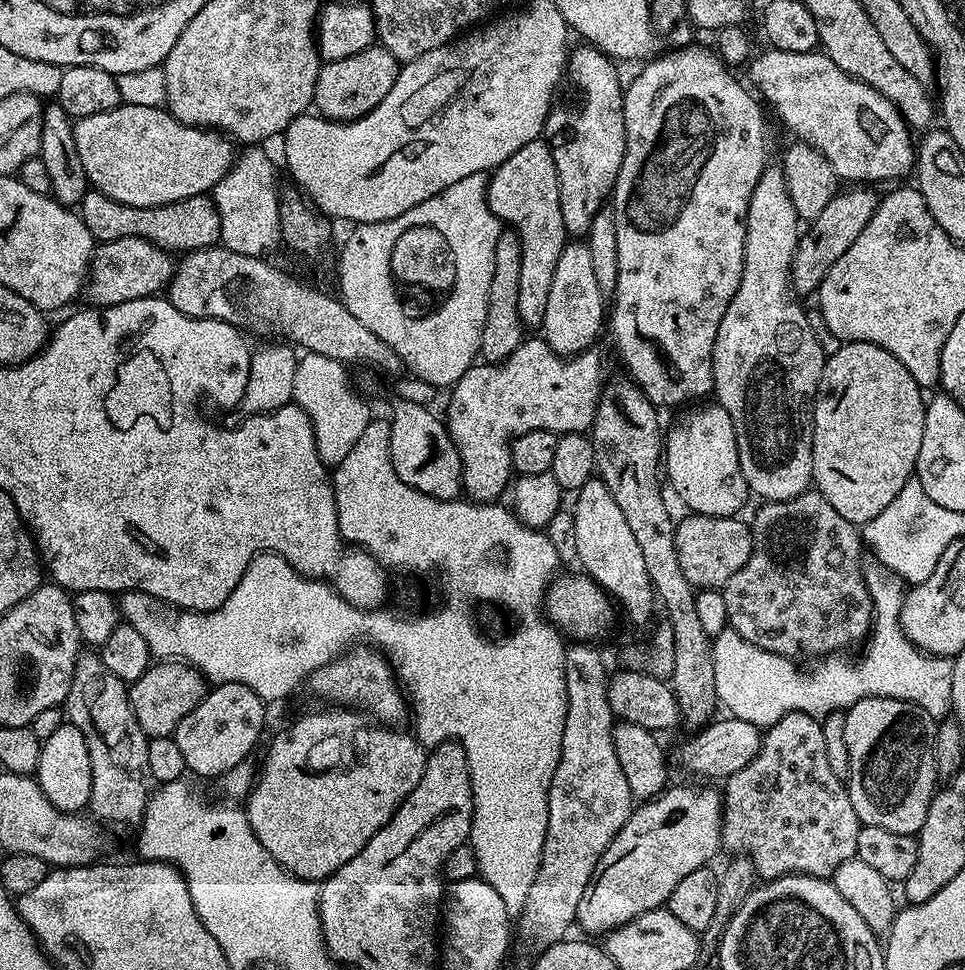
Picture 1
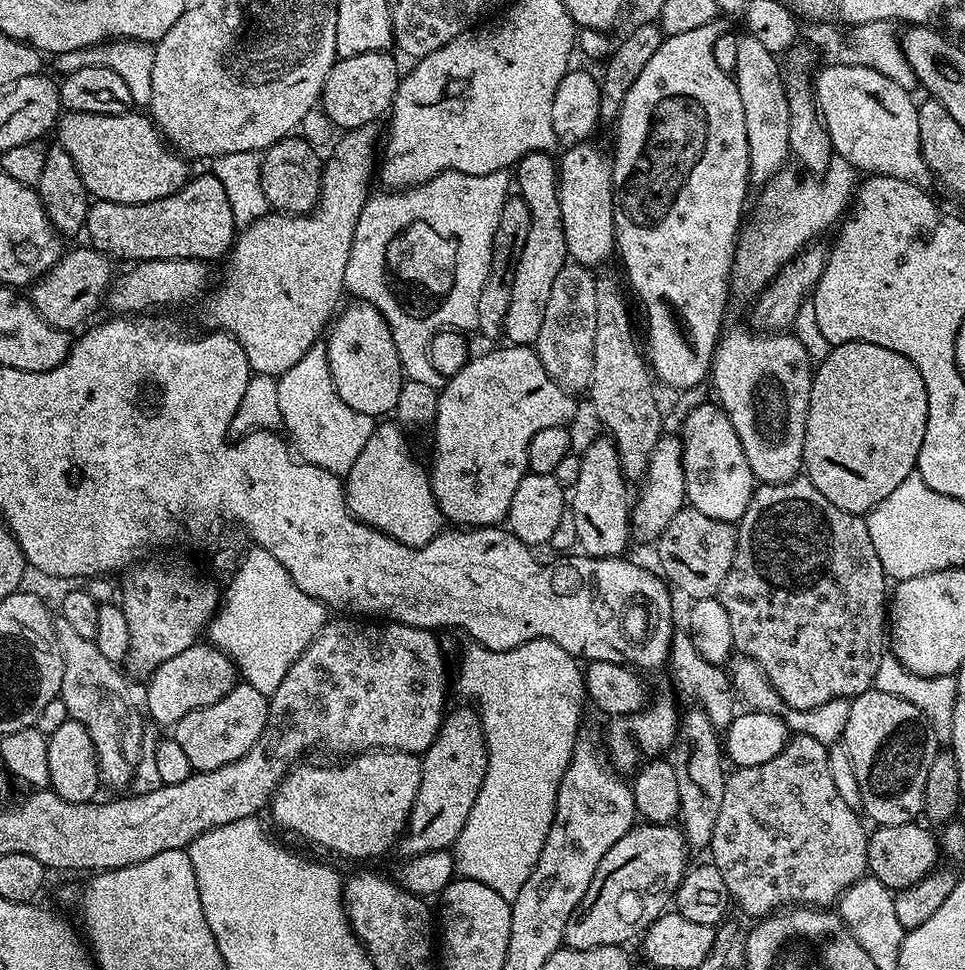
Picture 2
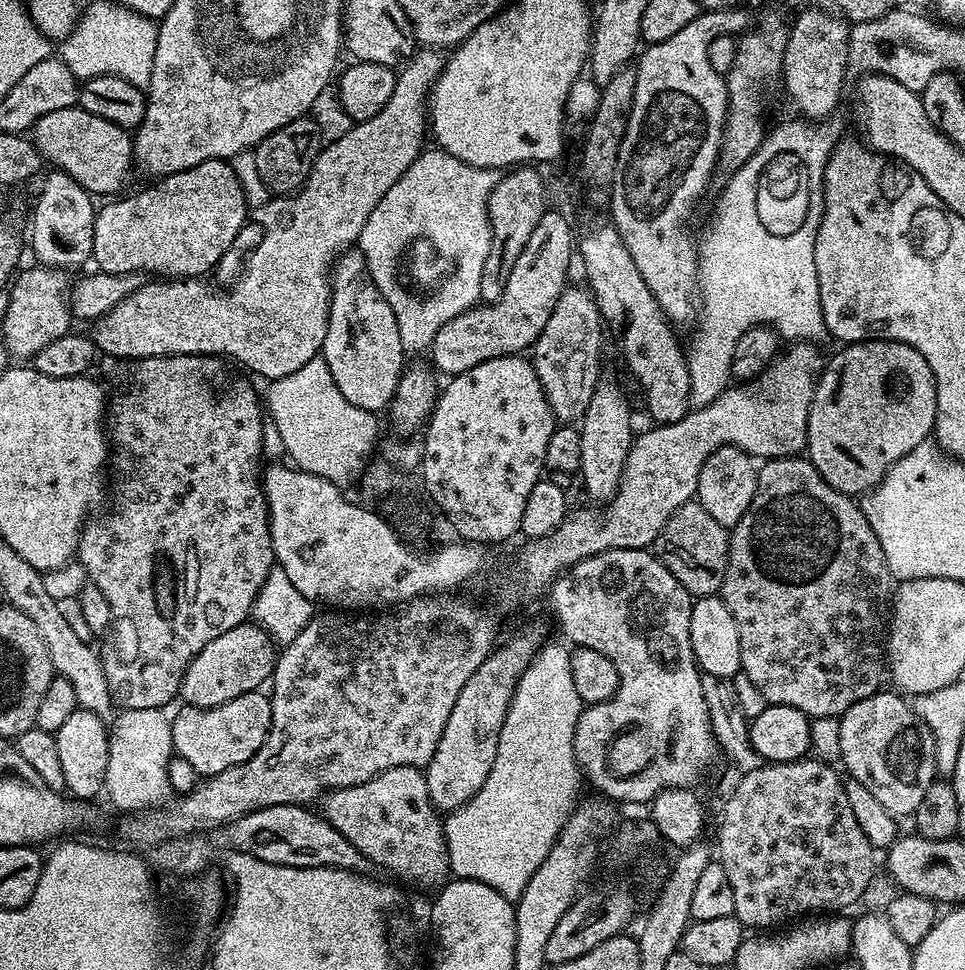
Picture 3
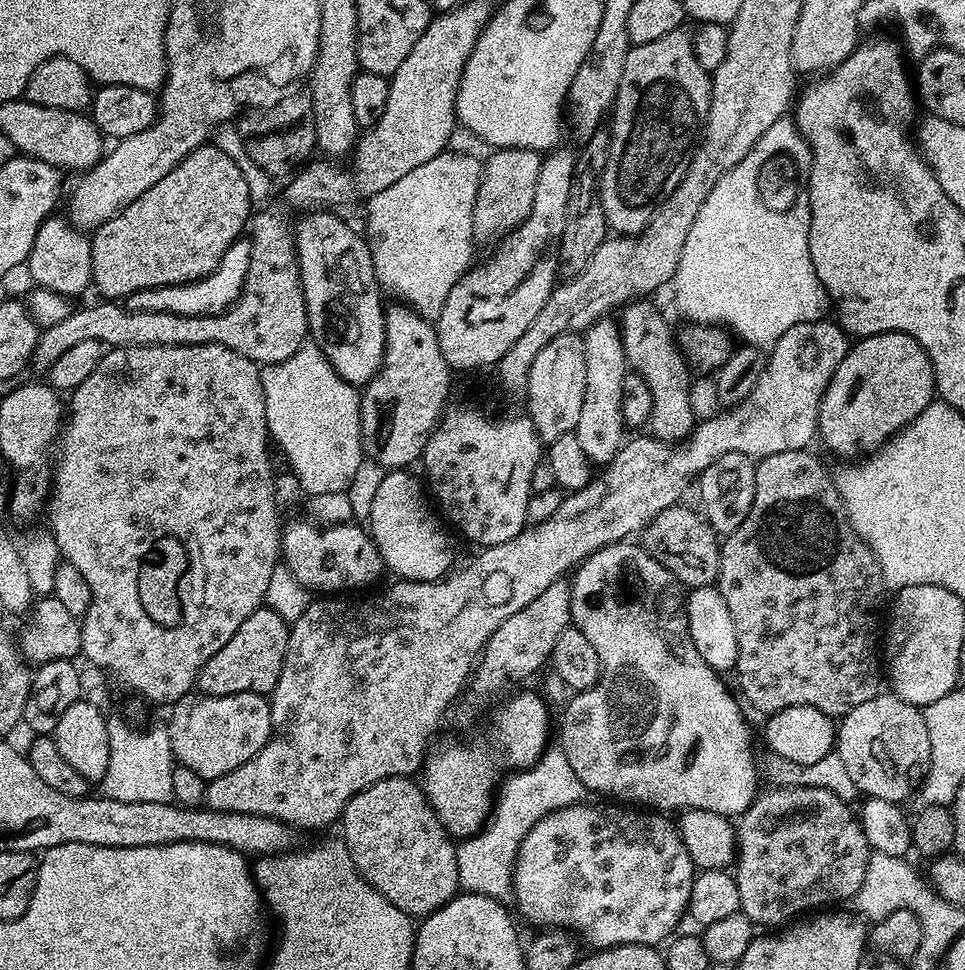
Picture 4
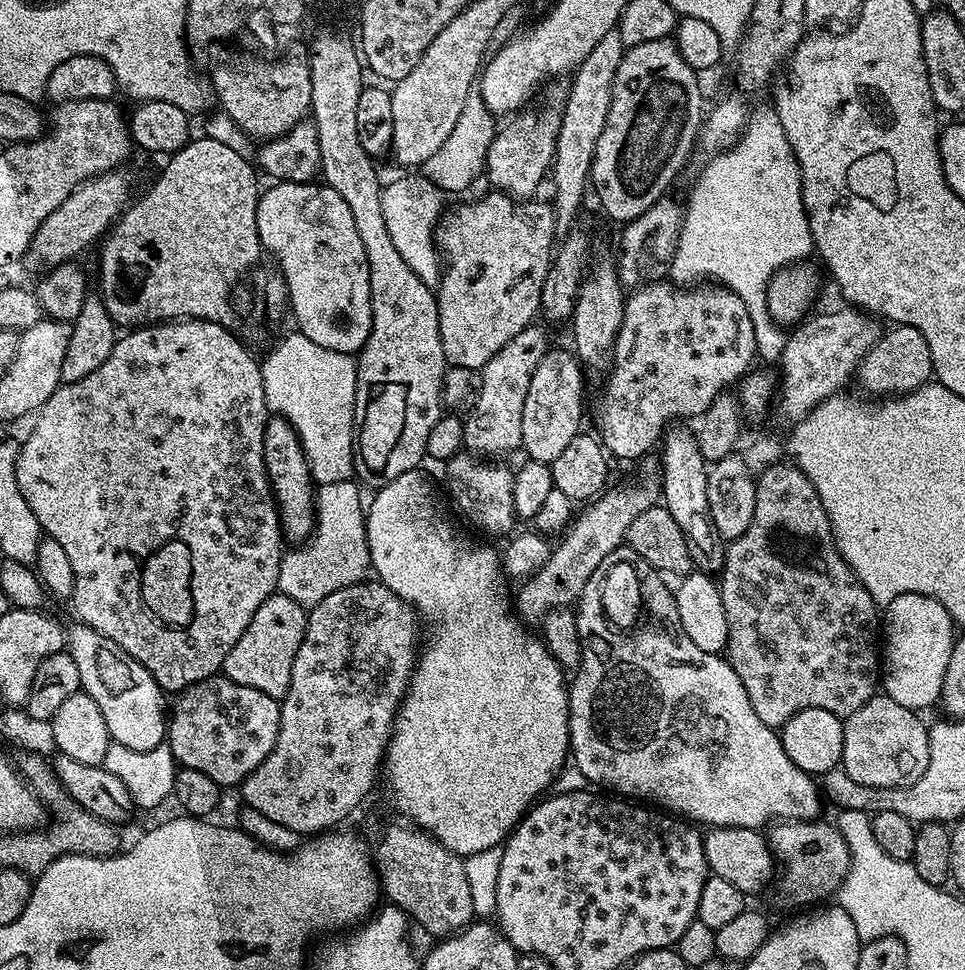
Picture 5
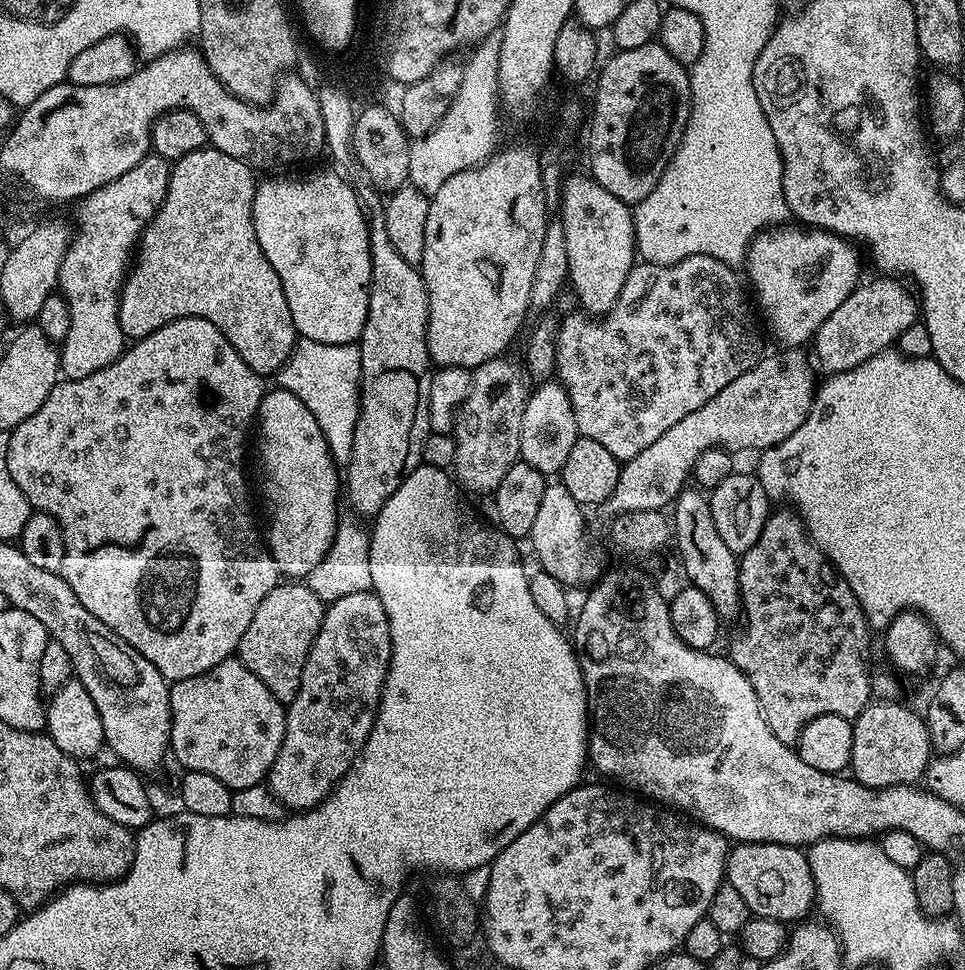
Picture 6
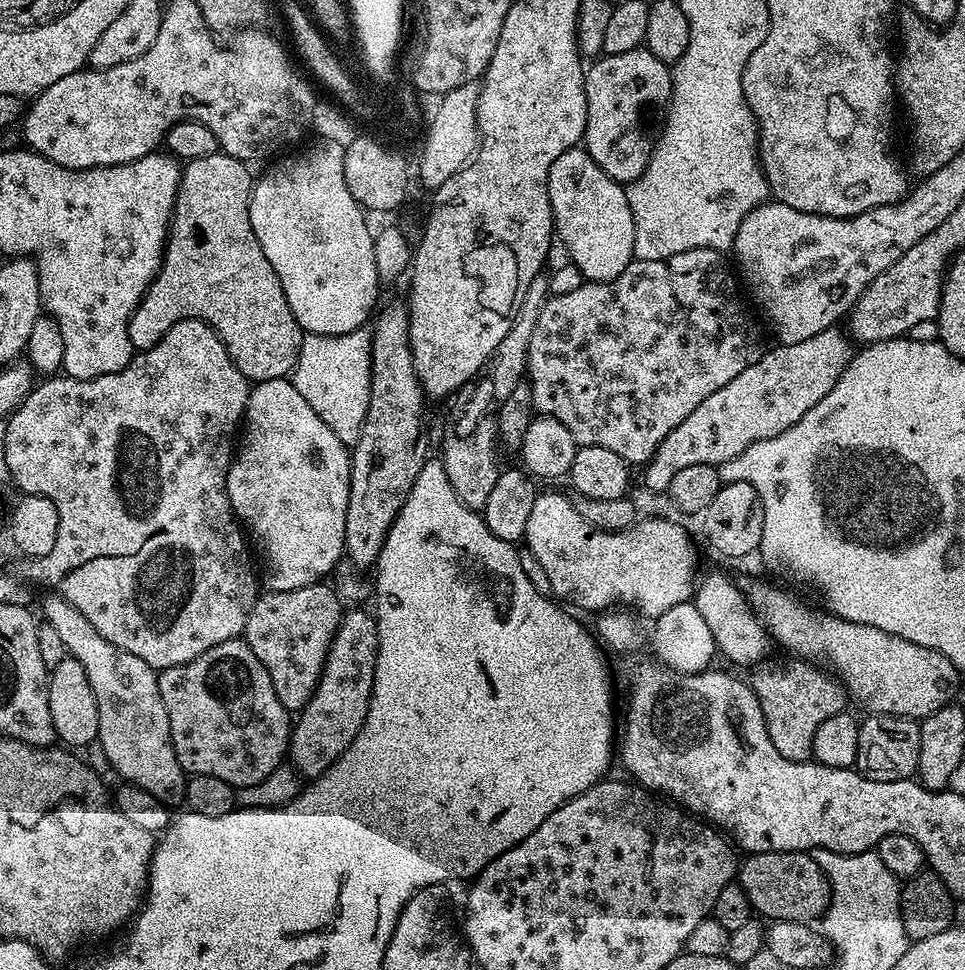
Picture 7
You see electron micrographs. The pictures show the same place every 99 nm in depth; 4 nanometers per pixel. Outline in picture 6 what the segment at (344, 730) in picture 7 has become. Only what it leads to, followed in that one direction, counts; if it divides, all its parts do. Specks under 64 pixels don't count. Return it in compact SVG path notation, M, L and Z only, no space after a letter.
M359 592L358 594L346 594L346 598L338 598L331 601L324 609L324 617L322 618L322 626L318 630L318 634L312 643L310 654L306 658L306 666L302 670L302 678L298 686L298 694L293 698L292 703L287 705L286 715L284 718L284 737L282 738L282 746L278 750L278 758L274 758L272 769L268 771L266 777L267 787L272 789L272 793L280 801L285 809L291 810L296 814L303 814L309 808L318 807L327 796L335 789L336 783L340 781L350 770L350 766L356 761L364 744L368 740L368 735L372 729L372 723L376 721L376 709L380 706L380 695L384 689L386 682L386 674L388 673L388 663L392 657L392 644L388 641L388 618L386 610L382 606L382 602L376 597L375 592Z

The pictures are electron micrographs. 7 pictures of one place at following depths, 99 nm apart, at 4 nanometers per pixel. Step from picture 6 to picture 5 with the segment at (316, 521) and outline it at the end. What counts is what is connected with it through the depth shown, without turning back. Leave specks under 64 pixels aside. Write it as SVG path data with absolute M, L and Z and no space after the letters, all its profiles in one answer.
M273 415L264 431L264 465L276 497L276 506L280 514L280 527L285 541L307 541L313 535L316 527L314 481L298 434L292 424L283 416Z

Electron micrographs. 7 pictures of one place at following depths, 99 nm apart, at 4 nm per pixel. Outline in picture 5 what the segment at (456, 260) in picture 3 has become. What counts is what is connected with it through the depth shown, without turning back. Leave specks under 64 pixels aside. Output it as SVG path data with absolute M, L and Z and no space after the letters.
M404 174L401 180L392 180L383 185L382 215L386 218L386 230L390 230L390 238L394 242L398 254L429 286L440 283L442 275L442 256L438 251L438 225L445 211L445 193L423 174Z

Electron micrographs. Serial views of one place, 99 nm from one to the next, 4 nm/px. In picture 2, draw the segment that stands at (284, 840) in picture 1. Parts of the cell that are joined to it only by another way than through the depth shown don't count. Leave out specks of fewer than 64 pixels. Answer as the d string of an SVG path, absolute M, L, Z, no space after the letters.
M369 750L349 755L345 760L348 760L345 764L324 764L321 768L316 764L304 764L308 762L289 768L270 801L270 813L282 831L293 832L308 844L317 844L352 860L368 860L371 856L382 855L391 844L393 847L407 828L408 816L422 782L421 757L415 752Z

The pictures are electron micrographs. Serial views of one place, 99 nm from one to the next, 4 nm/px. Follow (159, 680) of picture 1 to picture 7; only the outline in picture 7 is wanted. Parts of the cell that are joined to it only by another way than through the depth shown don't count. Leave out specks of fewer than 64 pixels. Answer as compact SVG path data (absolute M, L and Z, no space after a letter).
M328 582L302 586L298 590L286 590L285 592L269 592L257 595L254 606L246 618L246 626L242 633L245 644L254 650L258 662L266 666L270 674L270 682L278 694L278 702L288 709L289 713L299 713L300 709L307 704L316 683L320 681L320 675L324 673L324 663L328 657L328 651L332 645L334 634L340 625L342 615L341 597L337 589L328 585Z

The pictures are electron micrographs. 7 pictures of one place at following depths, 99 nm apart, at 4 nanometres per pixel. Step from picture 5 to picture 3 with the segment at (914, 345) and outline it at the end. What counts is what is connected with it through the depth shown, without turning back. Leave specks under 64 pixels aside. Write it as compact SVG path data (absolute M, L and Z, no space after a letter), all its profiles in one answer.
M861 340L841 348L844 349L833 360L831 357L825 363L820 381L816 383L808 411L806 456L834 490L856 498L881 484L894 462L933 435L938 398L934 374L930 374L930 366L926 366L926 358L909 344L893 340Z

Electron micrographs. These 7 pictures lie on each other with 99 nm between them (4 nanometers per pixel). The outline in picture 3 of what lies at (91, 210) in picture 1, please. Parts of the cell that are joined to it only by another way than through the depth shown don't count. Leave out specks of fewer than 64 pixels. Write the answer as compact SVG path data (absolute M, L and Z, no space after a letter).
M207 160L206 162L202 162L198 166L194 166L190 170L182 170L181 172L176 172L173 174L173 176L162 176L159 177L155 182L152 182L152 185L149 186L149 188L144 188L141 190L141 192L136 192L133 194L133 196L128 196L125 198L125 200L116 200L113 199L111 202L113 204L108 204L105 206L105 208L101 207L99 211L97 211L96 214L96 221L94 222L94 246L92 247L92 260L94 261L95 267L99 269L99 271L102 272L109 272L110 274L126 274L127 272L138 272L141 274L147 274L147 272L153 272L153 277L156 278L200 278L203 277L205 274L204 272L208 272L211 270L212 267L215 266L216 263L219 262L220 259L223 258L224 255L227 254L228 251L232 248L232 243L235 242L236 239L240 236L240 231L244 228L244 219L249 219L250 216L250 205L247 200L247 198L244 196L244 191L242 190L242 186L238 182L238 178L234 174L234 170L232 169L231 163L227 160Z

